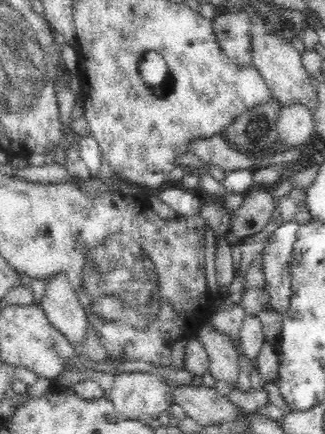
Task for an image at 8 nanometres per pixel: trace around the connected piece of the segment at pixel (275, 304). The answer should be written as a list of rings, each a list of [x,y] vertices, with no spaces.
[[[292,219],[288,223],[283,223],[281,226],[272,232],[269,237],[268,244],[263,250],[261,256],[263,263],[263,273],[265,277],[264,288],[269,293],[269,308],[281,314],[286,311],[290,302],[290,280],[289,280],[289,252],[293,249],[294,241],[298,224]]]

